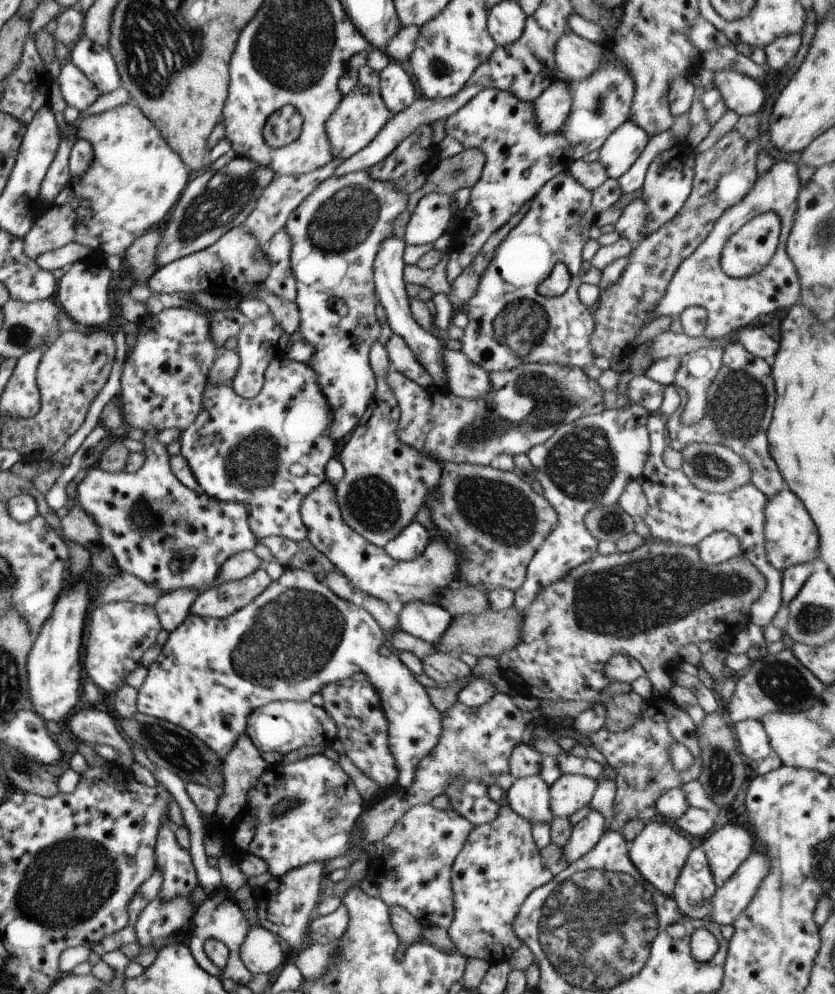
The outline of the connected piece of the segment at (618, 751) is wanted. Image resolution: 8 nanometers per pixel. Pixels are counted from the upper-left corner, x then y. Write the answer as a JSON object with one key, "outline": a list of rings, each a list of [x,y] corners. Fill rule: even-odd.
{"outline":[[[651,694],[645,709],[634,725],[626,731],[610,733],[604,726],[586,736],[586,743],[596,748],[607,764],[615,770],[615,798],[613,798],[613,816],[608,830],[619,832],[628,820],[640,820],[647,823],[653,815],[654,802],[669,789],[676,789],[682,784],[695,780],[700,773],[702,760],[699,743],[695,734],[695,724],[685,710],[675,706],[667,696],[655,697]],[[669,743],[684,744],[694,758],[693,764],[683,772],[677,772],[670,763]]]}

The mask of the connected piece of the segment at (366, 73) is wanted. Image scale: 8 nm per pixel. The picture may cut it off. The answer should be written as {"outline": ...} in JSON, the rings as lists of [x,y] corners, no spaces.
{"outline":[[[367,65],[357,71],[357,86],[349,94],[342,96],[336,111],[332,112],[324,126],[330,142],[330,149],[336,160],[348,159],[367,146],[391,115],[380,97],[378,72]]]}

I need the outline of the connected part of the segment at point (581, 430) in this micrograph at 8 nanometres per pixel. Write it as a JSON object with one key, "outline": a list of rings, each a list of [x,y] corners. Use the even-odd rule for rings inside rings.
{"outline":[[[627,403],[625,408],[605,409],[594,415],[583,415],[570,423],[561,424],[557,430],[543,442],[533,446],[526,454],[534,470],[534,478],[539,482],[544,499],[551,505],[557,515],[556,525],[533,553],[526,567],[525,580],[514,593],[512,608],[519,614],[534,602],[540,588],[546,587],[566,572],[593,557],[598,541],[595,540],[584,525],[584,516],[596,506],[610,505],[618,502],[623,487],[629,481],[639,480],[648,457],[650,442],[646,422],[651,411],[641,403]]]}

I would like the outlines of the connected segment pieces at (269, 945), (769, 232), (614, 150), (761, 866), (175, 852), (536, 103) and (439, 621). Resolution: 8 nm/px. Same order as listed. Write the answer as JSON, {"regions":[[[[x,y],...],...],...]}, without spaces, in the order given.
{"regions":[[[[261,926],[250,927],[239,949],[243,966],[252,974],[273,976],[282,966],[281,946],[274,934]]],[[[763,213],[751,219],[725,241],[720,252],[720,269],[728,277],[736,279],[757,274],[769,262],[778,247],[779,233],[780,222],[777,215]]],[[[627,119],[606,139],[599,149],[598,161],[609,179],[617,180],[637,160],[650,136]]],[[[756,849],[737,867],[737,870],[720,887],[710,901],[709,921],[719,926],[732,922],[745,910],[759,883],[767,876],[768,858]]],[[[168,816],[160,820],[154,844],[156,867],[162,872],[162,883],[157,897],[169,900],[174,896],[189,896],[198,884],[190,857],[174,837],[174,825]]],[[[563,76],[555,79],[531,102],[540,133],[559,131],[567,118],[572,96]]],[[[409,601],[403,604],[397,614],[397,628],[428,643],[435,643],[452,619],[438,603]]]]}

